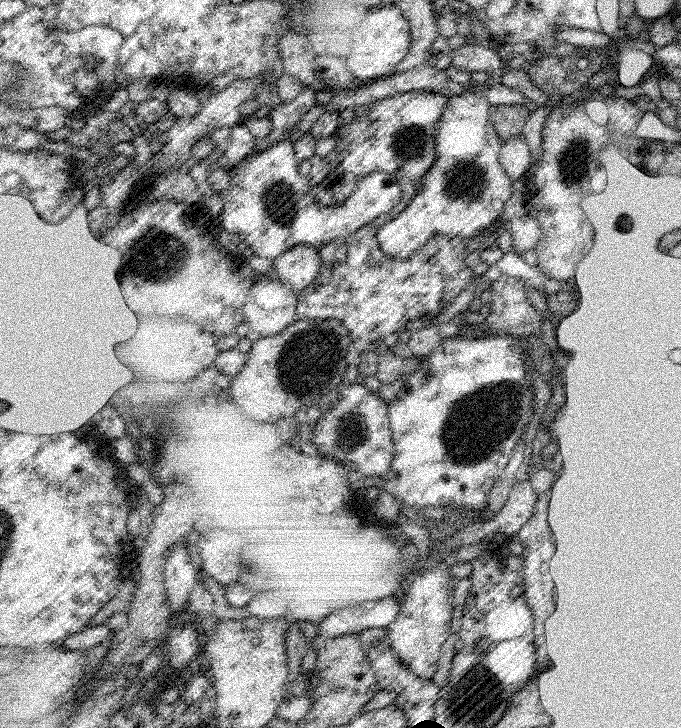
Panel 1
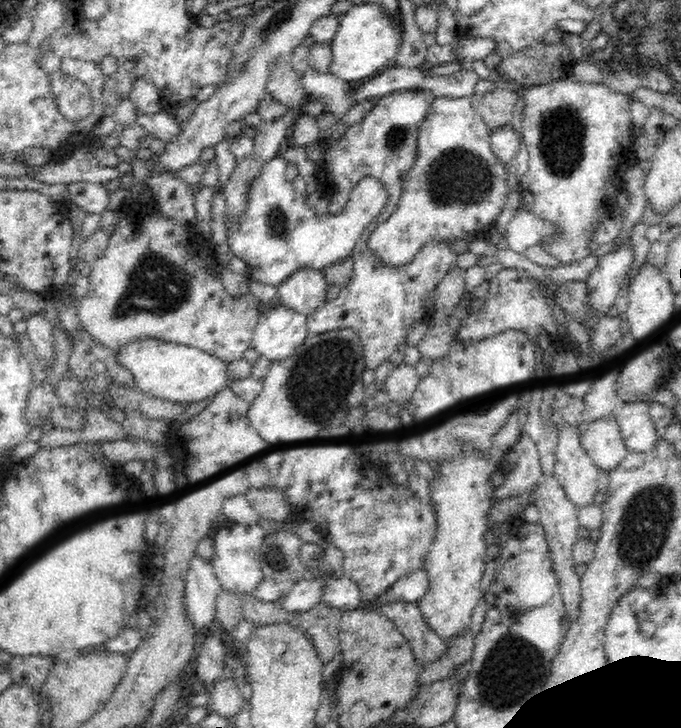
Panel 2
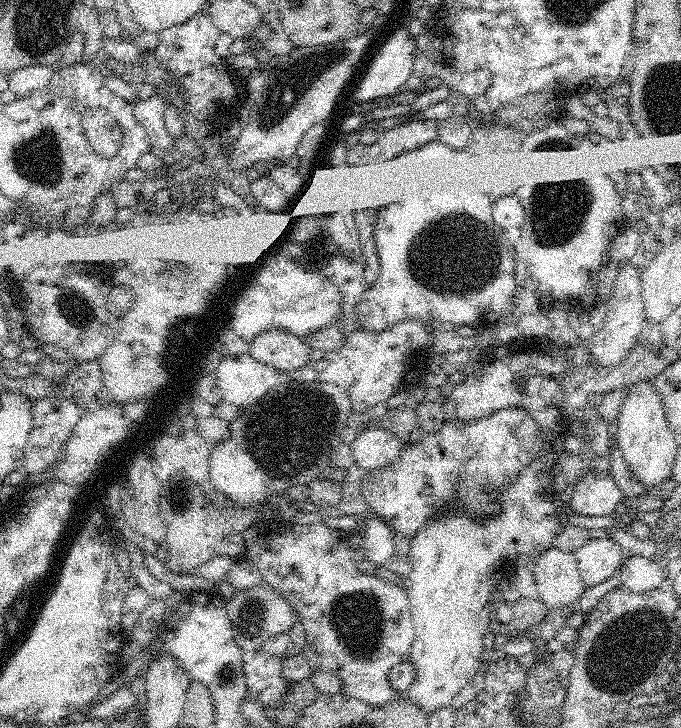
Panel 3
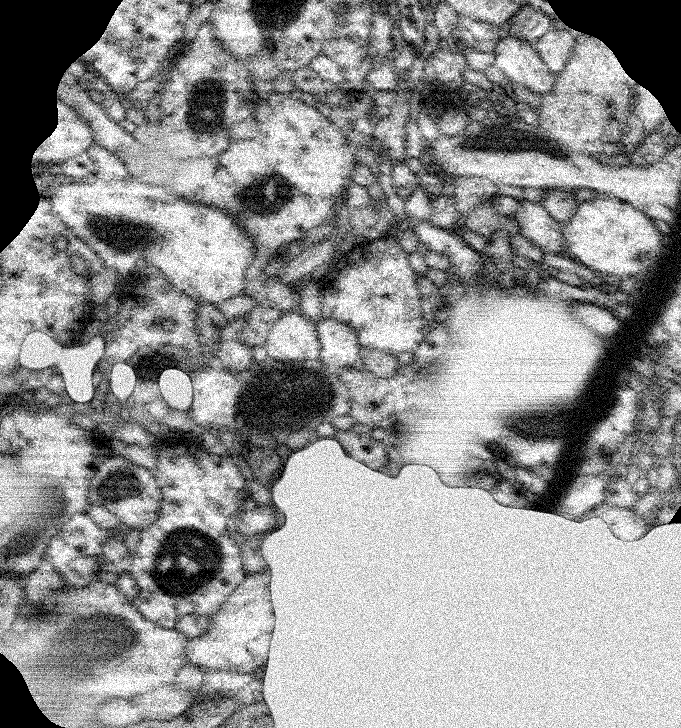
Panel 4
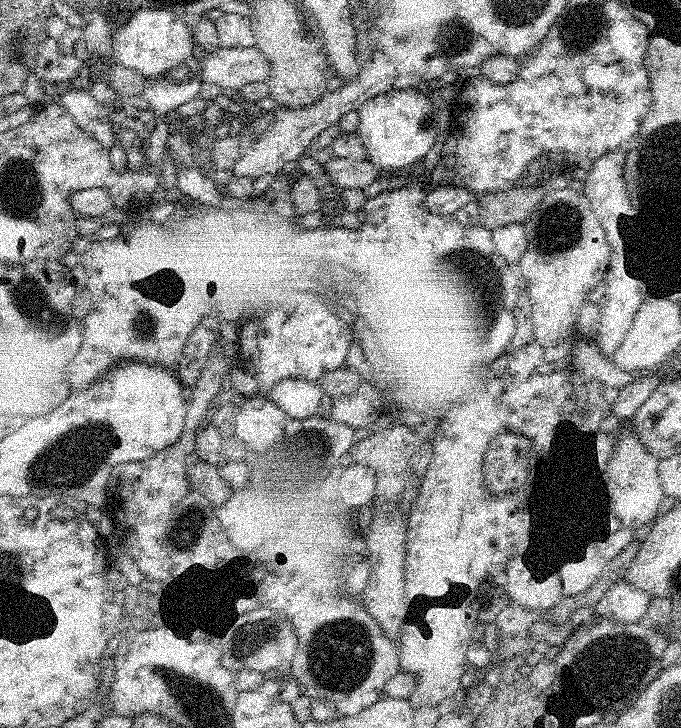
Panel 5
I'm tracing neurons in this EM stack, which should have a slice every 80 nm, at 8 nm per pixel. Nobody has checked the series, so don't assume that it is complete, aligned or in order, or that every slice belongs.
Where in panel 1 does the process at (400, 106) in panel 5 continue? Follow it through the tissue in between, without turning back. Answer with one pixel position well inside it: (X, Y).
(379, 43)

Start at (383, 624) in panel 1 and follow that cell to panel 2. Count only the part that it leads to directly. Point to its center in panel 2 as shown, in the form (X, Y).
(413, 588)

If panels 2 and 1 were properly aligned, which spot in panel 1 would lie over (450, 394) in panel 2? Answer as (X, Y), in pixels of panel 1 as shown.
(435, 385)

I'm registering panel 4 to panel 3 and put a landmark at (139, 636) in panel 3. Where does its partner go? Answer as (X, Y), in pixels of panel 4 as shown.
(21, 416)

